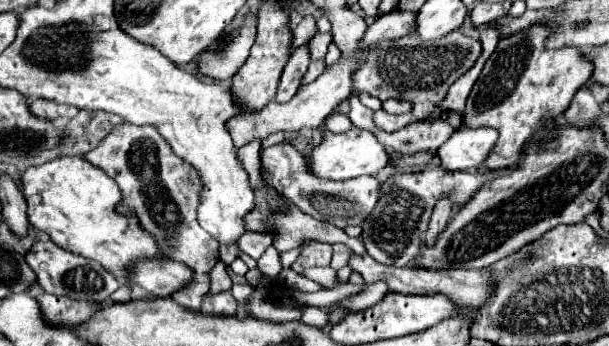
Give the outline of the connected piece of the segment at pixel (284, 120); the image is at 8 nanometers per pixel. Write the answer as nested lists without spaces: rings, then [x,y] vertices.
[[[340,58],[338,64],[326,68],[326,72],[322,76],[318,76],[312,84],[306,84],[302,86],[296,96],[286,102],[286,104],[280,104],[276,100],[272,100],[270,104],[266,104],[266,108],[258,110],[258,112],[246,112],[246,114],[238,114],[234,118],[230,118],[226,122],[228,126],[228,132],[234,140],[234,146],[236,148],[242,148],[244,144],[260,138],[264,140],[266,136],[270,134],[276,134],[276,132],[296,132],[296,130],[302,130],[302,128],[318,128],[320,124],[324,124],[326,116],[342,102],[350,96],[350,74],[354,72],[354,66],[356,62],[354,60],[344,60]]]

